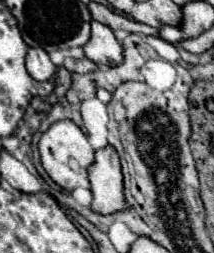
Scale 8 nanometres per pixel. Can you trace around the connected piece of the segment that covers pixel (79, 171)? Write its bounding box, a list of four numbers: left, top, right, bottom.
[39,119,93,189]

